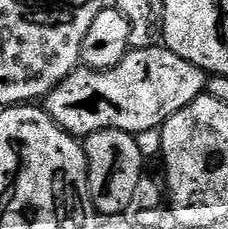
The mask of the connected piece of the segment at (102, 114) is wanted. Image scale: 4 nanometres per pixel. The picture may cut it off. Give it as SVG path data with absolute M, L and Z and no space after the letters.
M166 47L132 48L118 66L105 72L77 67L44 97L42 107L59 128L77 138L107 128L133 134L155 133L175 112L205 95L208 82L203 70Z

